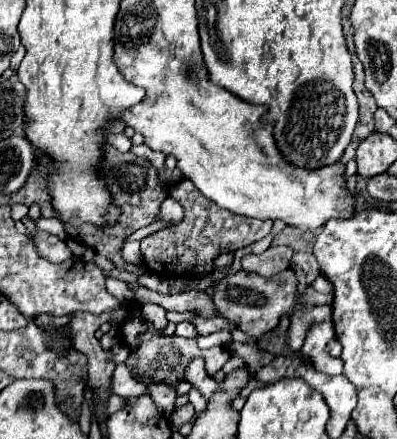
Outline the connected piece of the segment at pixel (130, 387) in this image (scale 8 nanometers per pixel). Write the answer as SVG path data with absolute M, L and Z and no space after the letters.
M117 364L115 372L113 372L113 378L111 378L111 386L109 386L109 392L111 394L117 394L117 396L141 396L145 394L145 386L135 382L133 376L129 376L129 368L125 364Z

